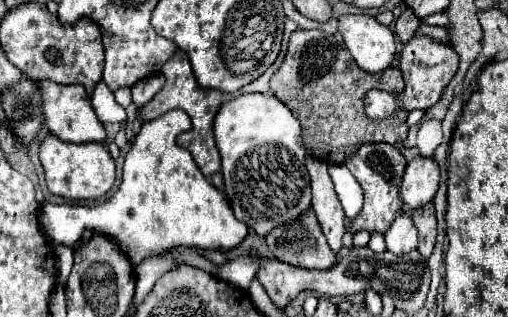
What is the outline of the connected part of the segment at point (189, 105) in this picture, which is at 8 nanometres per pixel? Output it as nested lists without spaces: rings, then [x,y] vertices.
[[[178,50],[172,58],[170,58],[170,64],[164,64],[162,68],[162,74],[166,76],[166,84],[164,88],[142,108],[144,112],[144,120],[154,120],[158,116],[162,116],[164,112],[168,110],[184,110],[190,120],[192,120],[192,130],[188,132],[182,132],[178,136],[178,146],[186,148],[194,162],[198,164],[198,168],[202,170],[202,174],[206,178],[210,178],[214,172],[220,170],[220,154],[218,154],[218,148],[216,148],[216,142],[214,142],[214,132],[212,132],[212,122],[214,122],[214,116],[222,104],[222,92],[220,90],[208,90],[208,88],[202,88],[198,86],[196,78],[194,78],[194,72],[190,68],[190,62],[188,62],[188,56]]]

